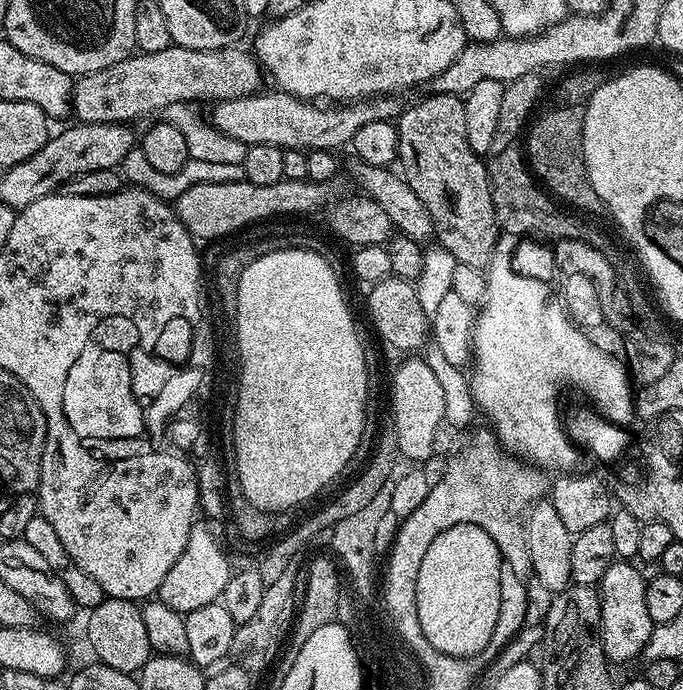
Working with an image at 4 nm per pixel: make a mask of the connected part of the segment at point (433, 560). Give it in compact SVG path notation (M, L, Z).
M458 524L435 537L418 572L417 604L422 634L438 651L455 657L475 657L488 648L500 609L501 556L494 538L478 525Z

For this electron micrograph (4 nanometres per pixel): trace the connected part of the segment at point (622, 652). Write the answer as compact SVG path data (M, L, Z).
M617 559L606 569L598 585L600 594L599 631L602 633L604 652L607 654L609 661L612 662L616 662L616 660L632 660L635 656L639 657L643 653L654 627L650 614L646 611L646 576L643 576L634 565L635 563Z

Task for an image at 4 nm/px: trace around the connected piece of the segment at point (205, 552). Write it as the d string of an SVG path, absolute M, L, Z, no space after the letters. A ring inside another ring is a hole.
M193 523L186 550L182 550L182 554L178 554L178 562L170 566L170 574L162 578L158 593L158 599L166 602L166 606L185 614L198 610L198 606L217 603L223 597L226 582L233 574L233 569L228 568L228 556L216 541L211 526L200 523Z

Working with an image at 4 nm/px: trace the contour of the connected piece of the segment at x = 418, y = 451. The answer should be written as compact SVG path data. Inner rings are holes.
M404 358L392 376L392 421L391 427L395 429L399 455L406 456L410 462L422 462L428 455L433 455L435 431L438 424L444 420L443 394L441 383L434 378L434 373L423 358Z

